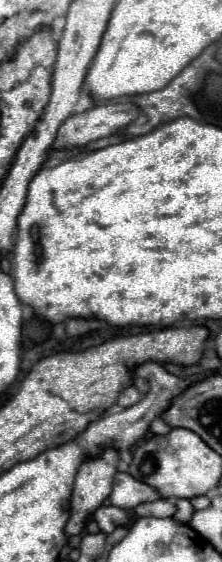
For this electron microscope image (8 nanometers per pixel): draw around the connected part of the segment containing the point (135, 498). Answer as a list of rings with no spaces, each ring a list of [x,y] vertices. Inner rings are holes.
[[[130,473],[114,475],[114,485],[112,485],[112,493],[110,493],[110,503],[114,507],[130,511],[140,503],[156,501],[156,499],[158,499],[158,493],[154,489],[150,489],[148,485],[142,485],[140,481],[136,481],[134,477],[130,477]]]

